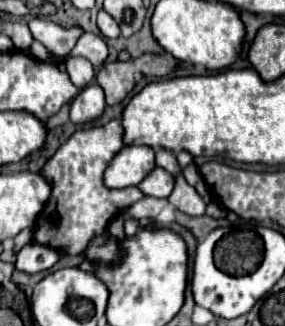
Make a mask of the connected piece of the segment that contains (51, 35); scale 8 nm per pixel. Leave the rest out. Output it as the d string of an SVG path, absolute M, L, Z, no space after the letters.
M32 18L28 22L28 28L34 36L34 40L42 42L54 56L68 56L70 50L76 46L76 40L80 38L82 30L80 28L62 28L50 20L42 18Z

